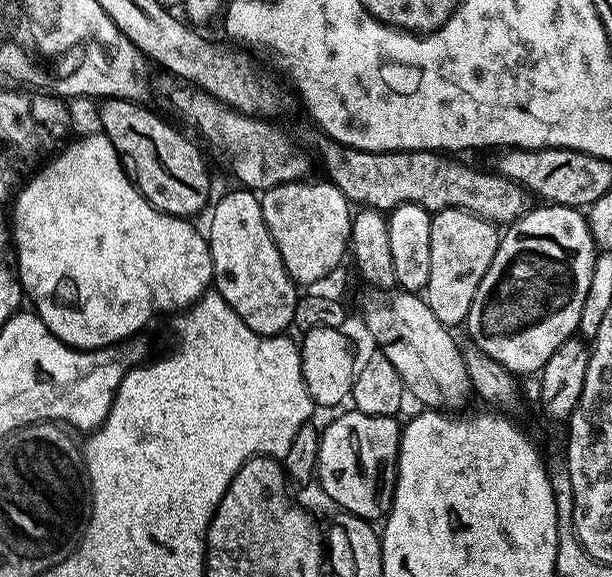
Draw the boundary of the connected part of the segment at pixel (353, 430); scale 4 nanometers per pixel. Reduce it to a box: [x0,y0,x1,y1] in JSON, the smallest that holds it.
[315,408,403,520]

